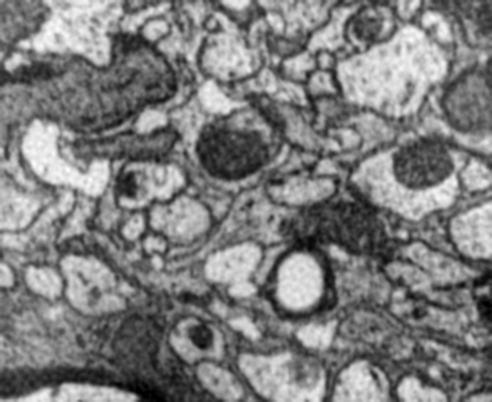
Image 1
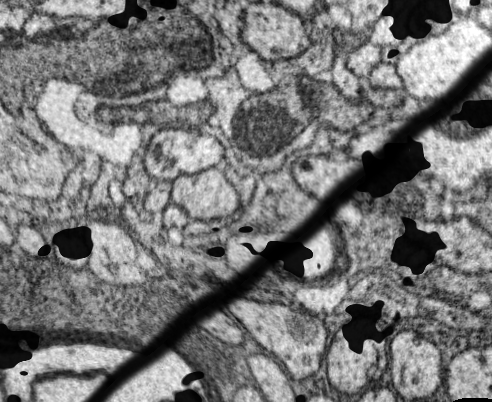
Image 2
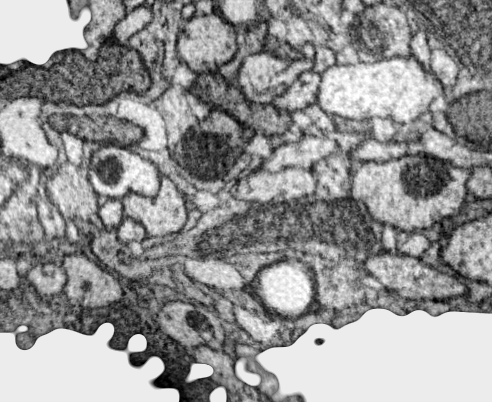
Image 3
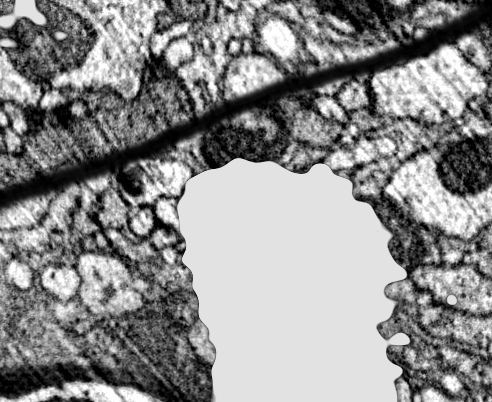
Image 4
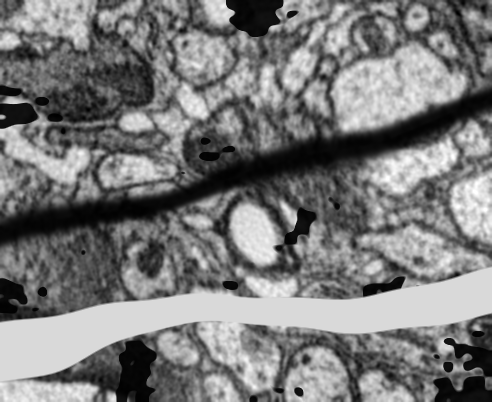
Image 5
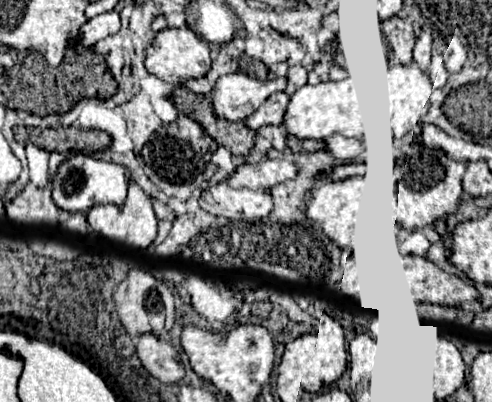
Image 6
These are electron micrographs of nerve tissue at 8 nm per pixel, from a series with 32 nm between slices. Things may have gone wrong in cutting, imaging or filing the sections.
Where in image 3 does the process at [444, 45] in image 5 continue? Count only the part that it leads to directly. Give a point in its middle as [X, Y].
[444, 64]

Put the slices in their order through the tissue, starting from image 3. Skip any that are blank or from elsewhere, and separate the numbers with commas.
3, 6, 4, 1, 2, 5

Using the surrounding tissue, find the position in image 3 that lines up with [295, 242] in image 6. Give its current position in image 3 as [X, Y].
[341, 219]

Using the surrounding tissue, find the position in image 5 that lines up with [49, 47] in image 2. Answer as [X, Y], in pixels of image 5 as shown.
[13, 64]

